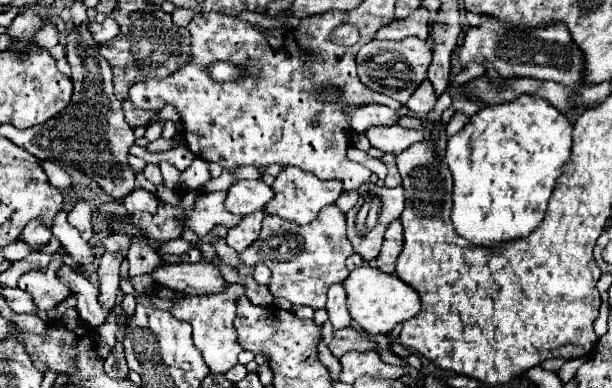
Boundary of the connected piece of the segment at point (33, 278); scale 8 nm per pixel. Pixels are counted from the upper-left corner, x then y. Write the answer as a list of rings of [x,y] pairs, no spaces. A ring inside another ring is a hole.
[[[53,258],[47,268],[31,270],[19,278],[19,288],[29,292],[37,302],[39,310],[43,312],[53,310],[57,304],[61,304],[71,296],[71,290],[63,282],[59,282],[59,278],[55,276],[61,264],[63,264],[61,258]]]

